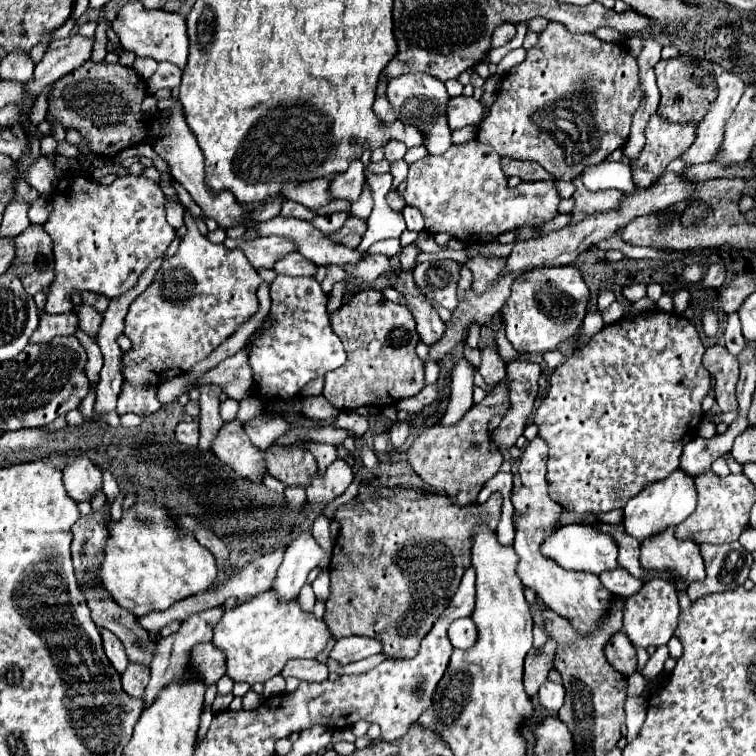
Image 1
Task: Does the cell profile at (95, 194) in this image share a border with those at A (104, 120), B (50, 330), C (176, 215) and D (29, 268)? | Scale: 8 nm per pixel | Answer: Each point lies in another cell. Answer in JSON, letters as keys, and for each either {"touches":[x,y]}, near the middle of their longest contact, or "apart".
{"A":"apart","B":{"touches":[57,313]},"C":{"touches":[165,216]},"D":{"touches":[51,255]}}

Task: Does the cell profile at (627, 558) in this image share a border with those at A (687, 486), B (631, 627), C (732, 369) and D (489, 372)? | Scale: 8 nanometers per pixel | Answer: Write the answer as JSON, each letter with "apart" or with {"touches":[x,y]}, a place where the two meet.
{"A":{"touches":[630,534]},"B":{"touches":[655,578]},"C":"apart","D":"apart"}

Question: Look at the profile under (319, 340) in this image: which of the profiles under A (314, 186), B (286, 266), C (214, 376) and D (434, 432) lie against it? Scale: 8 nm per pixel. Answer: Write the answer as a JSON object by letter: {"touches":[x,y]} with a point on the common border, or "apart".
{"A":"apart","B":{"touches":[295,276]},"C":{"touches":[251,368]},"D":"apart"}

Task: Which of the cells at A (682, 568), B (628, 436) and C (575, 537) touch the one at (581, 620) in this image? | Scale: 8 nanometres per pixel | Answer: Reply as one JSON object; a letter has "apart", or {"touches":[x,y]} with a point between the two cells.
{"A":"apart","B":{"touches":[546,474]},"C":{"touches":[556,561]}}

